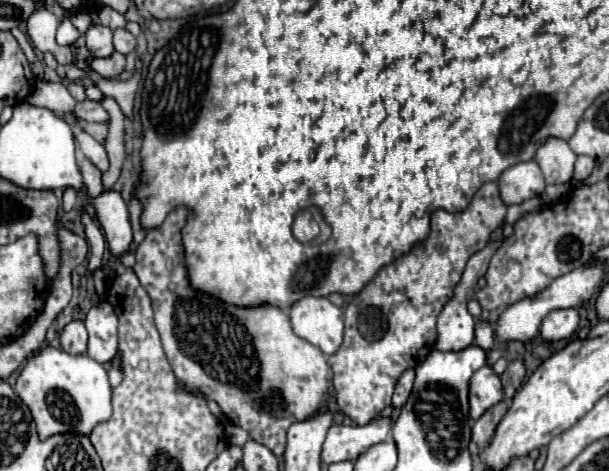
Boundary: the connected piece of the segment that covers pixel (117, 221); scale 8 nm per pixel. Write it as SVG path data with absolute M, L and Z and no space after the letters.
M108 191L108 195L92 197L92 207L96 209L96 217L100 221L102 233L108 241L112 255L120 257L128 251L132 243L132 225L128 215L128 205L118 191Z

